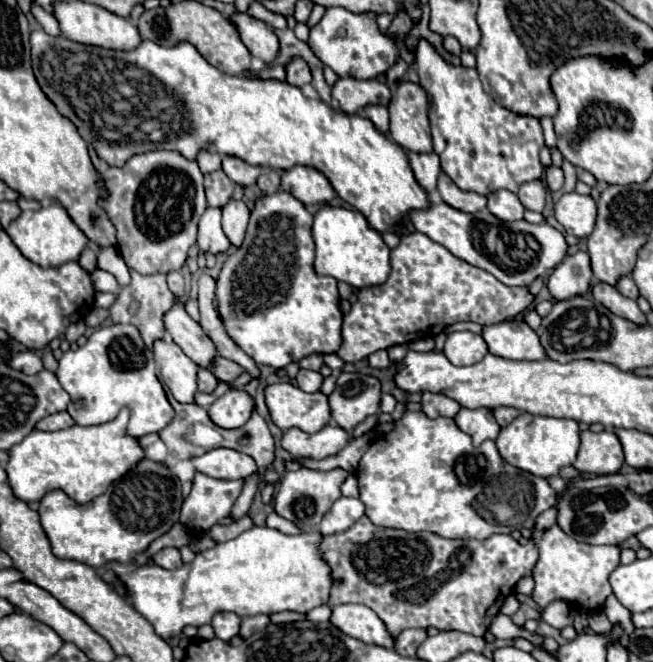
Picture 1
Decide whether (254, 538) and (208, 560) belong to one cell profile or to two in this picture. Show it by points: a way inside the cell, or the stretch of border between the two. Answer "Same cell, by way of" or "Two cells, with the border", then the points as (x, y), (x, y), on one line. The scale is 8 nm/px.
Same cell, by way of (210, 563)

